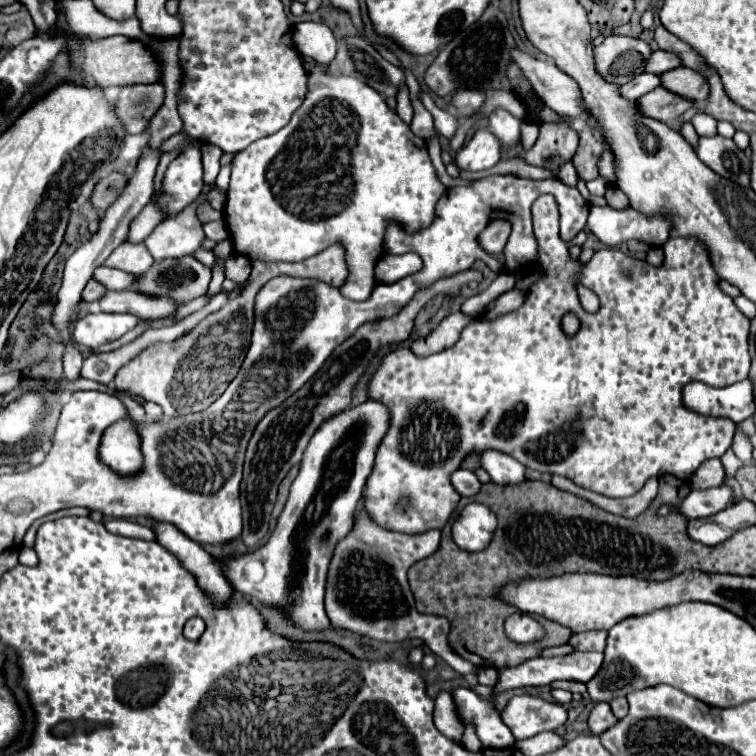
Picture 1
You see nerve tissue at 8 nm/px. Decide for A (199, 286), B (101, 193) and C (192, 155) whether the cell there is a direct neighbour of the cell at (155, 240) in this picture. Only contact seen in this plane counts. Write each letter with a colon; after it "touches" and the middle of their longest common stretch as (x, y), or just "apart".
A: touches (174, 258)
B: apart
C: touches (189, 204)

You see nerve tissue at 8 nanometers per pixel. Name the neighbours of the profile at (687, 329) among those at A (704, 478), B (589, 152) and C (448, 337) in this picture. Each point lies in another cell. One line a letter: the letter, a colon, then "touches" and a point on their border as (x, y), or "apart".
A: touches (702, 463)
B: apart
C: touches (442, 349)

